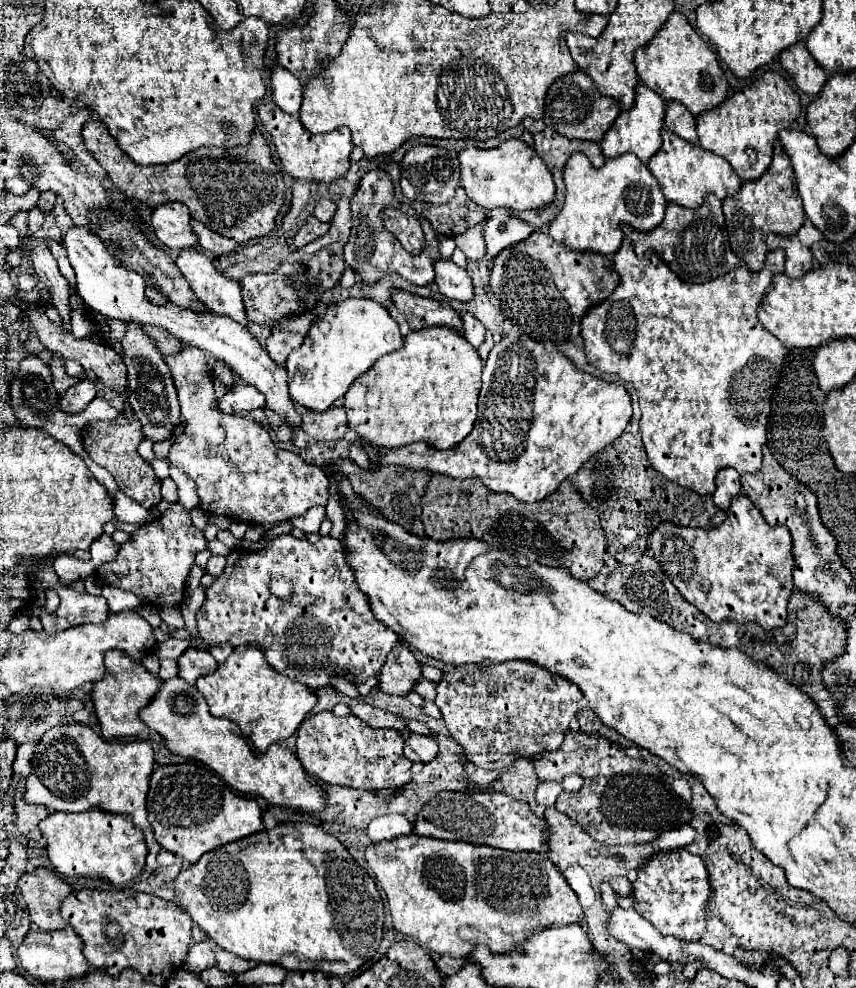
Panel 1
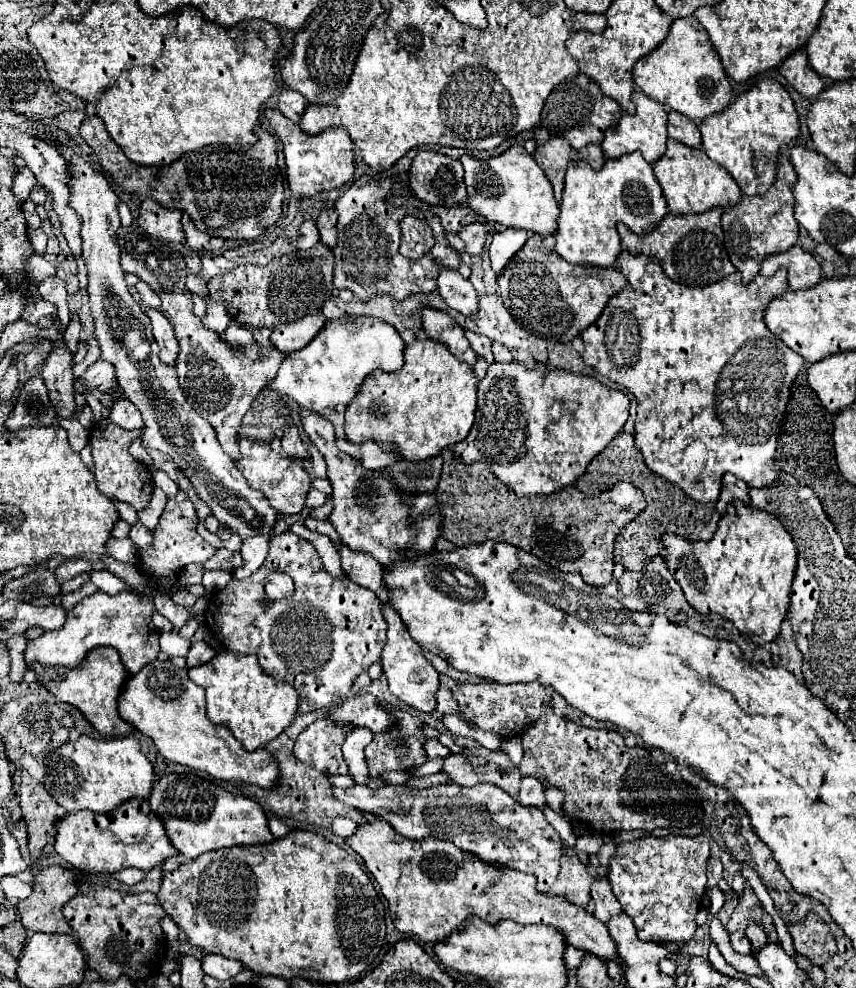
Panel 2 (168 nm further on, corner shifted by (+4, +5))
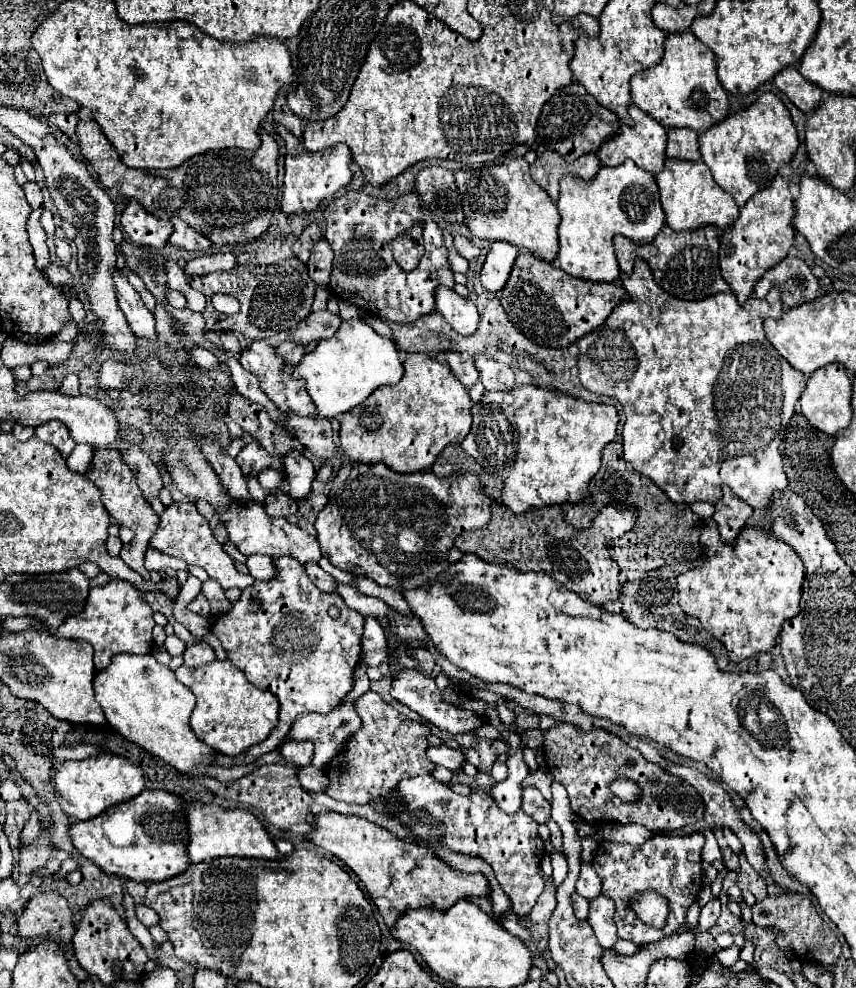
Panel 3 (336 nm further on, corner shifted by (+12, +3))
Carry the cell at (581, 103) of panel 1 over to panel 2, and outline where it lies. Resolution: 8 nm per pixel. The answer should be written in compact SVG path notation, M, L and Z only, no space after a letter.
M576 75L554 87L554 91L550 93L542 109L540 127L544 127L554 137L568 139L574 149L582 149L590 143L600 145L604 131L608 127L614 127L614 123L618 123L620 117L622 117L622 109L614 99L604 97L604 93L598 89L598 85L590 77Z

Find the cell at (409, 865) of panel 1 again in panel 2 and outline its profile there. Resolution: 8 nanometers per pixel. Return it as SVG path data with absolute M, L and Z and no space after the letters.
M380 819L358 825L356 833L346 839L346 845L364 859L366 869L380 885L390 907L390 917L400 933L416 935L434 945L446 939L446 935L458 929L470 915L478 915L488 923L500 919L514 919L522 925L544 923L568 937L566 945L586 949L596 957L618 965L614 939L610 939L606 925L590 911L572 905L566 899L538 893L534 875L486 865L474 855L460 851L450 841L438 841L434 837L426 837L424 841L406 839Z

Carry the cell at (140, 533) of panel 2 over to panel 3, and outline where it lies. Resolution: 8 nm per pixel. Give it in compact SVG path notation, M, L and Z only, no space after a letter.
M96 449L96 451L94 451L94 457L92 457L92 467L90 467L90 471L84 473L84 477L86 477L88 481L92 481L92 483L102 491L100 501L102 501L104 507L110 511L110 515L112 515L118 523L130 527L130 529L136 533L134 539L124 545L120 557L124 559L126 565L130 565L130 569L146 575L146 571L144 571L144 555L146 555L146 549L148 549L148 541L150 541L150 537L154 535L160 519L158 519L158 515L152 511L150 503L142 497L142 491L140 491L138 485L136 485L136 477L134 477L132 469L122 461L122 457L120 457L120 453L118 453L116 449Z

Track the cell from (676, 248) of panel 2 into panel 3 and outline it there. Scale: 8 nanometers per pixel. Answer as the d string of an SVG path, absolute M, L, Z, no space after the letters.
M664 225L652 243L636 245L636 257L644 259L650 265L654 281L670 295L680 299L704 299L714 293L730 291L718 265L718 237L720 231L714 225L702 225L694 231L682 233L672 231L668 225Z

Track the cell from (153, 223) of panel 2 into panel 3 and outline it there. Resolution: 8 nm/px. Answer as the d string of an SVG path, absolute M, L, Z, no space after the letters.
M130 201L120 217L126 237L138 245L164 247L172 233L170 221L160 221L152 217L138 201Z

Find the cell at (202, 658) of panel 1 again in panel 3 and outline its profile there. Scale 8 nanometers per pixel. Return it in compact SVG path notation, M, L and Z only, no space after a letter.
M192 643L192 645L188 645L182 657L184 657L184 665L188 665L188 667L198 667L202 663L210 663L210 661L216 659L212 647L206 645L206 643Z

